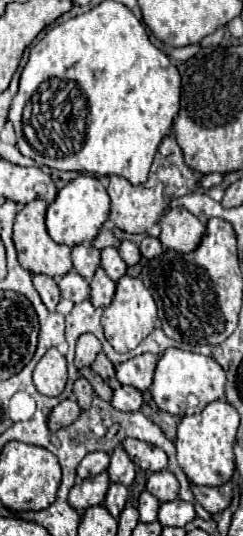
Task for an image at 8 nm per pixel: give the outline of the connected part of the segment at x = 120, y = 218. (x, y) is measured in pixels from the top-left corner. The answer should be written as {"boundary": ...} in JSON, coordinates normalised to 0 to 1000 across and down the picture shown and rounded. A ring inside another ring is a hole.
{"boundary":[[[700,244],[650,282],[642,282],[642,293],[634,293],[634,304],[626,304],[626,315],[617,315],[617,330],[593,345],[535,345],[519,334],[502,330],[477,330],[461,326],[453,330],[453,345],[444,345],[444,364],[453,364],[453,412],[519,431],[519,435],[601,435],[626,420],[642,420],[675,397],[675,390],[700,382],[708,371],[724,368],[749,368],[749,364],[774,364],[807,353],[823,353],[815,338],[831,334],[840,326],[823,326],[815,319],[782,315],[765,304],[757,304],[757,293],[749,293],[749,282],[724,267],[724,256],[716,248]]]}

